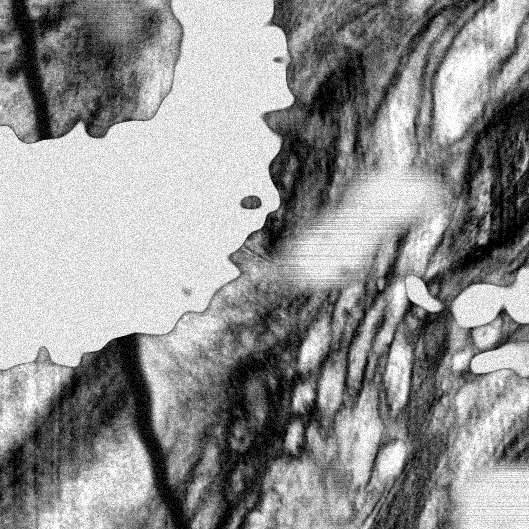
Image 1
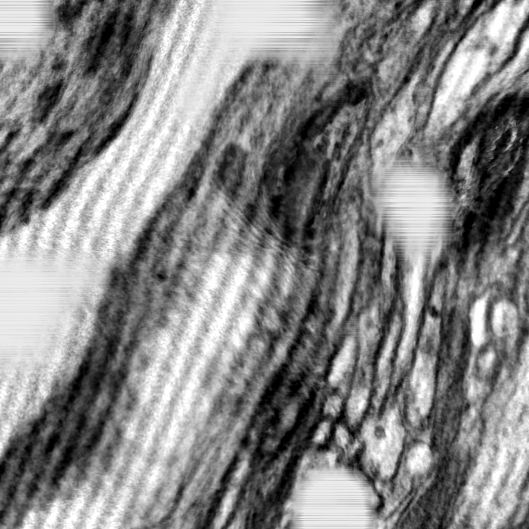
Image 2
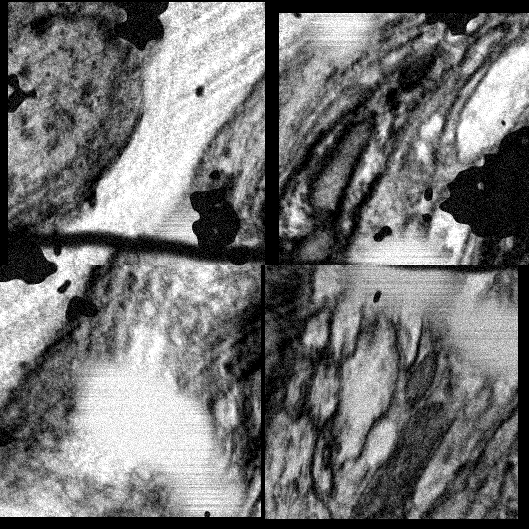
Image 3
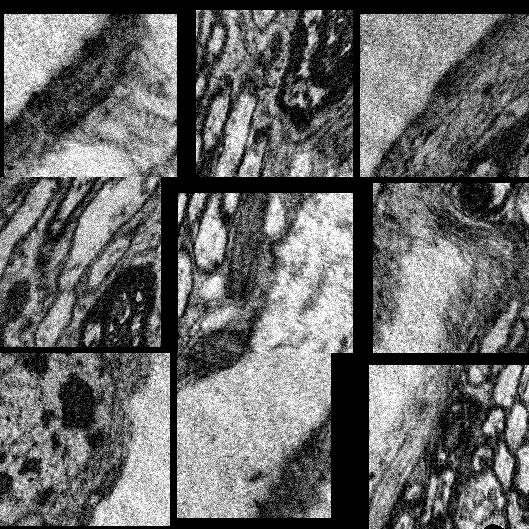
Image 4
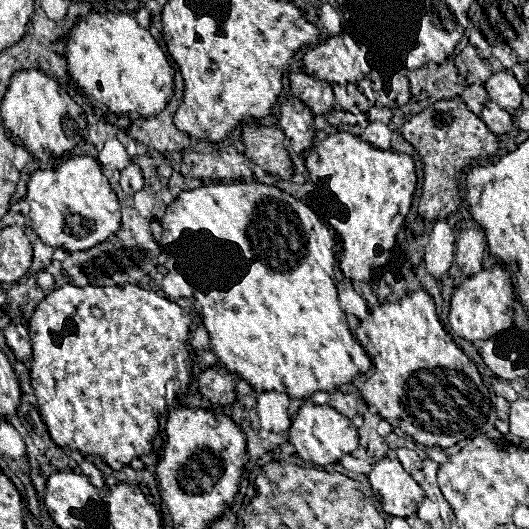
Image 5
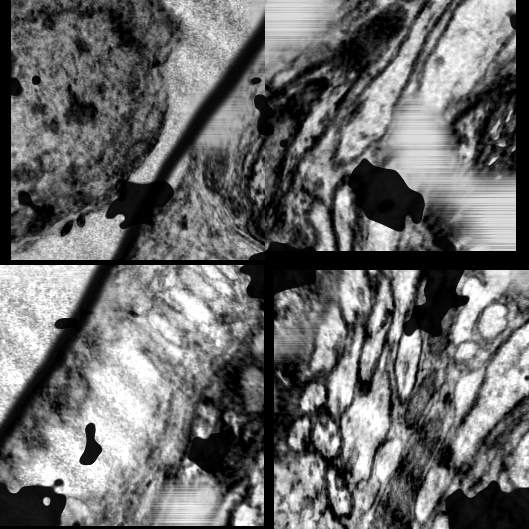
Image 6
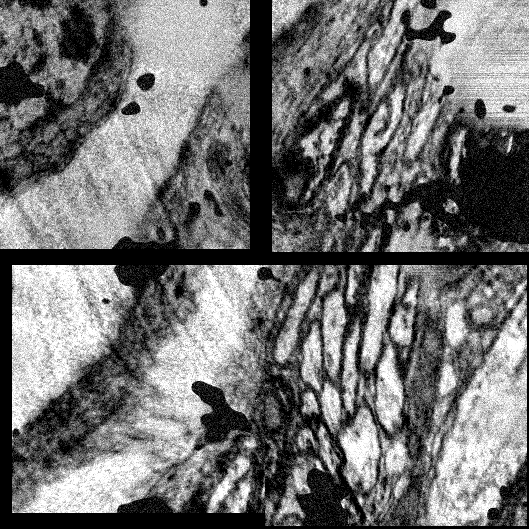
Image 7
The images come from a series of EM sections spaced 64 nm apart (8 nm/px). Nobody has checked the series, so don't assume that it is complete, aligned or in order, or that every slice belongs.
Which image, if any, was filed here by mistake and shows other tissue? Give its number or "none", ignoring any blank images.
5

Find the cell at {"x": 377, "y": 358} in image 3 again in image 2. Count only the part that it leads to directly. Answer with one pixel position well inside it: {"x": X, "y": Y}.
{"x": 382, "y": 435}

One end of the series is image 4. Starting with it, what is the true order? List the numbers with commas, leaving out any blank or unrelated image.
4, 7, 2, 1, 6, 3

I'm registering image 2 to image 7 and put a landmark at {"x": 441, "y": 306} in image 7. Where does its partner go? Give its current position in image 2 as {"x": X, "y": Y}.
{"x": 463, "y": 304}

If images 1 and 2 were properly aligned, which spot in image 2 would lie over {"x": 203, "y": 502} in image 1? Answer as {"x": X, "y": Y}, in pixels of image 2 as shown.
{"x": 236, "y": 507}

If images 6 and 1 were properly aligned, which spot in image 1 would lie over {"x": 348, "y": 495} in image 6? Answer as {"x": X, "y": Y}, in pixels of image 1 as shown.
{"x": 348, "y": 496}

